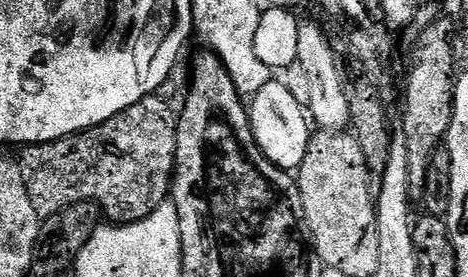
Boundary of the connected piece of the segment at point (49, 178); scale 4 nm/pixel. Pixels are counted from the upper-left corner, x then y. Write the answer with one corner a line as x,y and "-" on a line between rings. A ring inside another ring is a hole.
154,93
145,99
139,100
135,105
123,109
115,117
103,121
94,127
88,127
86,131
81,131
78,135
68,135
62,139
56,139
50,143
30,143
20,148
19,162
23,173
23,185
27,185
27,197
31,197
31,205
35,205
35,213
42,221
49,219
55,213
59,213
68,207
74,207
76,203
96,203
101,209
101,214
110,224
120,225
123,223
138,223
147,218
159,205
170,198
173,186
173,168
177,161
177,115
167,104
161,100
160,94

